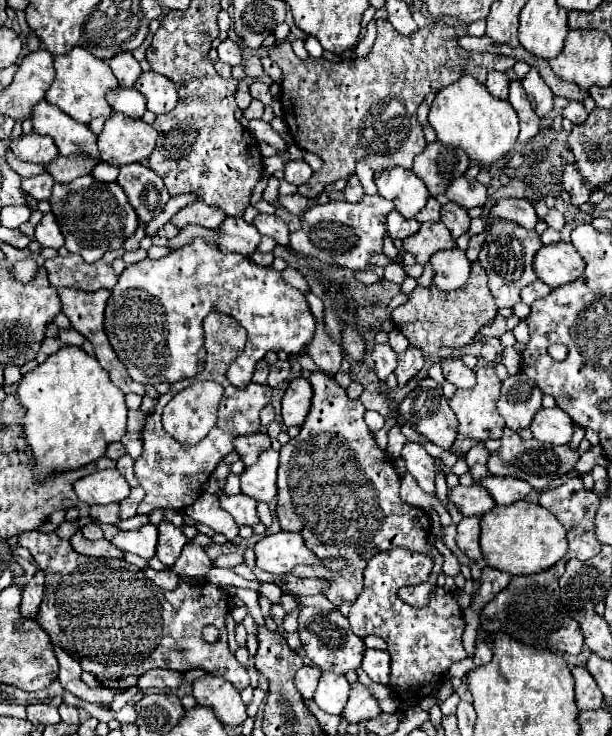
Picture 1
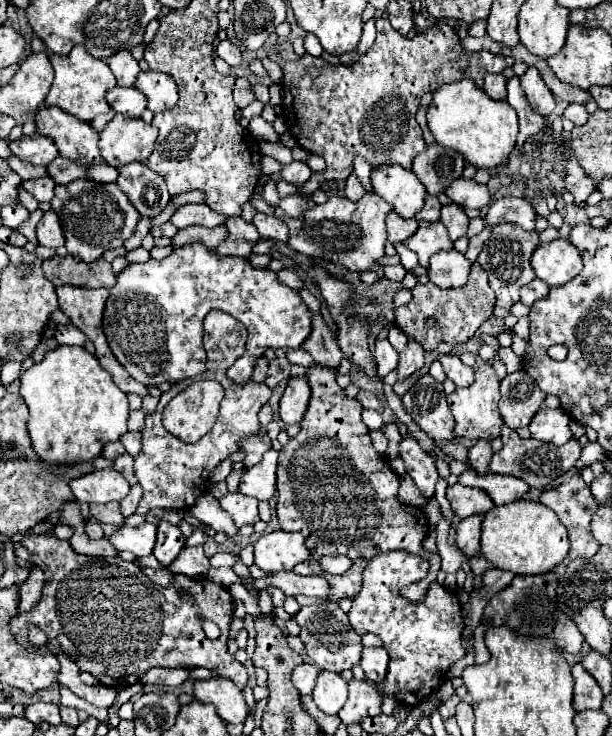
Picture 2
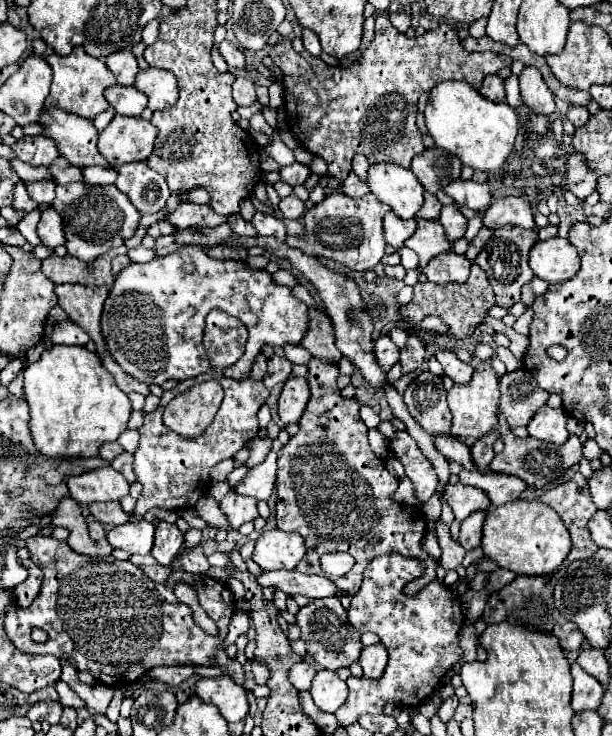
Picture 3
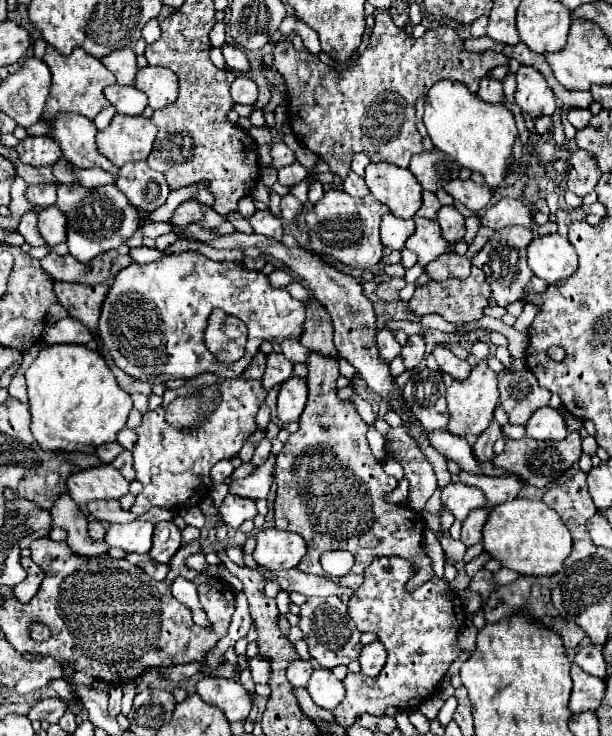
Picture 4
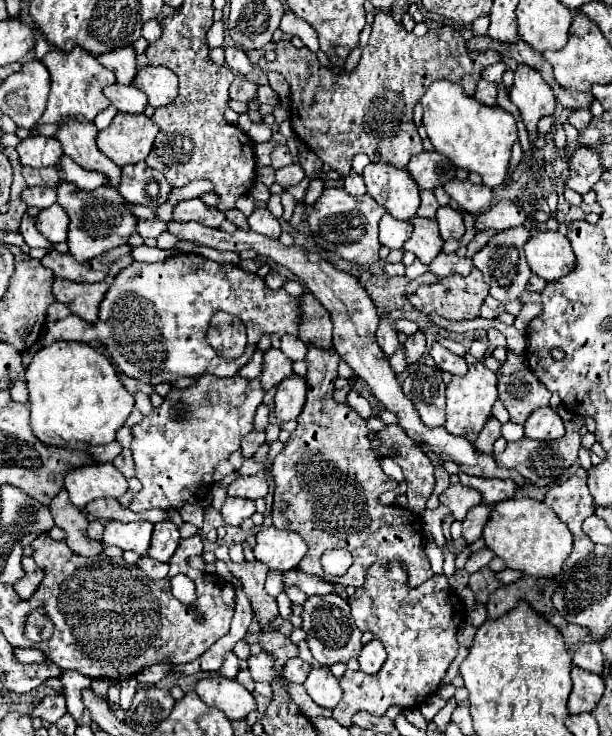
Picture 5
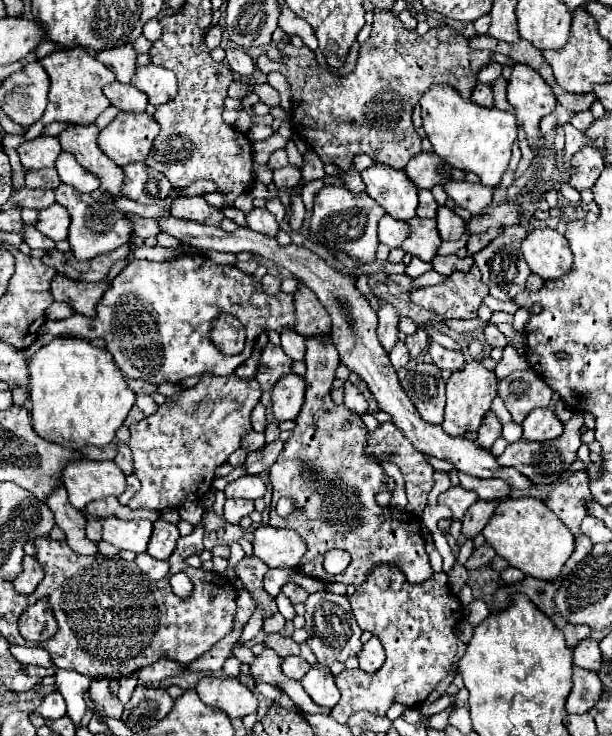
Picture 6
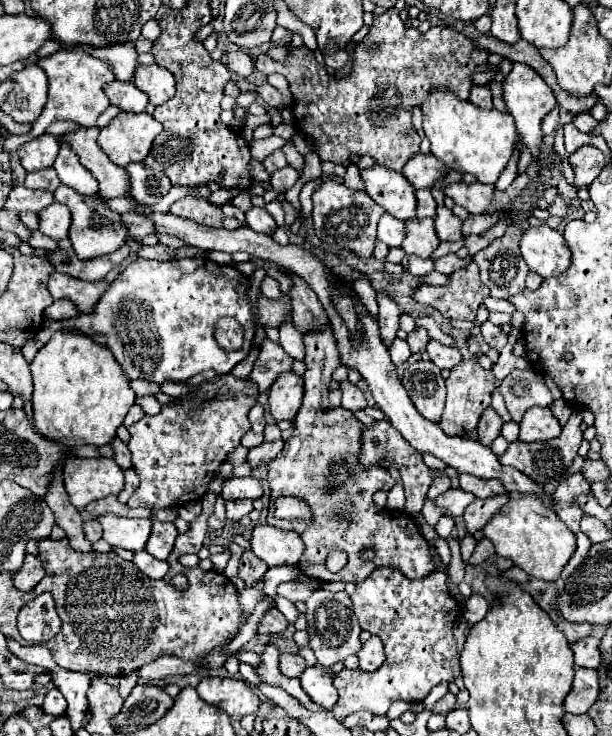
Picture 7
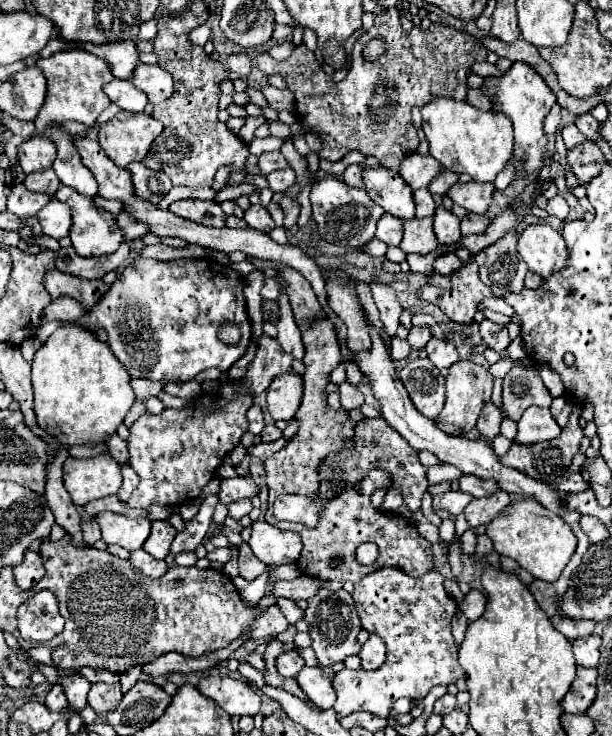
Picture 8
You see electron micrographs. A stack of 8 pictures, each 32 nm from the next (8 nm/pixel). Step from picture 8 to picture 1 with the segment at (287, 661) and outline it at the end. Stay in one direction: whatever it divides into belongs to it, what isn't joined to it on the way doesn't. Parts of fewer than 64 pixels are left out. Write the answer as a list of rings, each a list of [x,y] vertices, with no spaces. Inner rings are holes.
[[[302,666],[298,672],[296,672],[296,688],[300,690],[300,694],[306,698],[306,700],[312,700],[314,698],[314,692],[316,692],[316,684],[320,680],[320,670],[316,666]]]

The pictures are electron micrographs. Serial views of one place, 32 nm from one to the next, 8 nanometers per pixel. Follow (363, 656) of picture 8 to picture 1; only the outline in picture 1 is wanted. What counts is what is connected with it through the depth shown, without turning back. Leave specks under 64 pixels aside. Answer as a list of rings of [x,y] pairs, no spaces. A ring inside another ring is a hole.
[[[366,648],[364,660],[362,660],[362,670],[374,680],[384,686],[388,686],[388,676],[390,676],[390,654],[382,650],[372,650]]]

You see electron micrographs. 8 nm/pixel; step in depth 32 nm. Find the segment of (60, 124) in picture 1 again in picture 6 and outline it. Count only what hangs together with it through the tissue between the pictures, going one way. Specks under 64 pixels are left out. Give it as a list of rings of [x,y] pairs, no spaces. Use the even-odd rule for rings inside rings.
[[[70,124],[64,132],[58,134],[58,140],[66,152],[70,152],[78,164],[90,172],[96,172],[100,176],[104,190],[112,192],[114,196],[120,196],[120,188],[124,182],[124,172],[120,166],[116,166],[96,144],[98,128],[94,124]]]

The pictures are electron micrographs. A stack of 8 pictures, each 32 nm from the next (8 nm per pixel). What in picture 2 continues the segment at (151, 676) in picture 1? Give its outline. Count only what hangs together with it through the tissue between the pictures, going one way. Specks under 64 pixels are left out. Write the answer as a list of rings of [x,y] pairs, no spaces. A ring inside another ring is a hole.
[[[150,668],[146,674],[142,674],[140,684],[142,686],[178,686],[188,678],[190,670],[186,668]]]

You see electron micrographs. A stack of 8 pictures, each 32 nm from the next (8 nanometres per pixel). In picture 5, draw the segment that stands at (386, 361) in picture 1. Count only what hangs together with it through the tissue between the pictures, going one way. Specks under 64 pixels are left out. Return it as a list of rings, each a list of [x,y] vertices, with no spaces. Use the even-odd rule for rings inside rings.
[[[384,314],[384,316],[382,316],[382,322],[380,322],[380,326],[378,326],[378,332],[376,332],[376,342],[378,342],[378,346],[382,348],[382,352],[384,352],[386,358],[390,358],[396,350],[400,350],[400,342],[398,342],[396,330],[390,326],[392,322],[394,322],[394,320],[392,320],[388,314]]]

